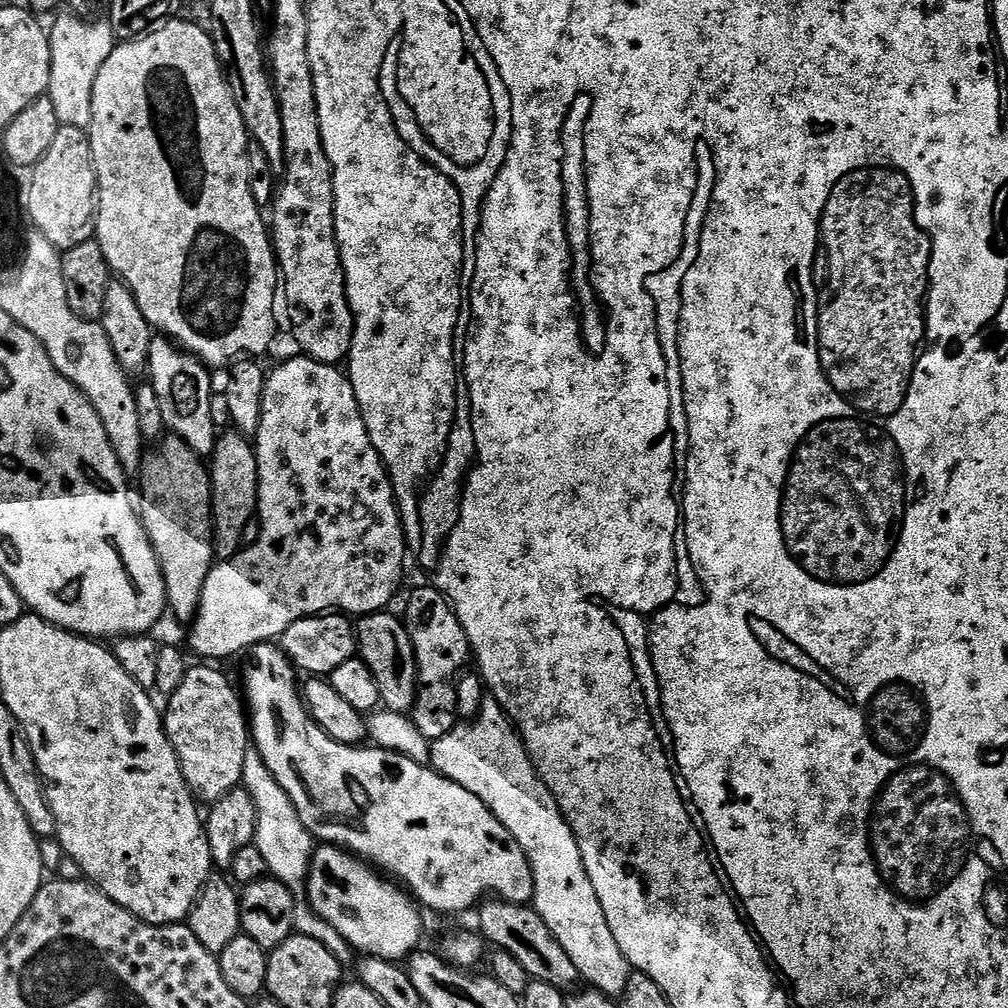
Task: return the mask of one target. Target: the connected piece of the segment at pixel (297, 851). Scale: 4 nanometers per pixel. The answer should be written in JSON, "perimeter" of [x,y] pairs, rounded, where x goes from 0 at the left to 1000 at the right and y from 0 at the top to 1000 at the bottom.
{"perimeter":[[[247,744],[244,748],[240,781],[248,788],[248,792],[252,792],[254,801],[252,836],[256,843],[260,843],[260,851],[264,851],[266,865],[273,873],[280,874],[288,882],[301,882],[306,871],[306,857],[310,854],[312,830],[304,823],[300,812],[296,812],[296,804],[292,804],[292,796],[288,796],[284,784],[276,780],[264,756],[253,744]]]}

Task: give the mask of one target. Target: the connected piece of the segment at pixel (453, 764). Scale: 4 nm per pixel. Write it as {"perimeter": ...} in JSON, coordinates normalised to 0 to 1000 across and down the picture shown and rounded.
{"perimeter":[[[487,692],[481,693],[472,711],[463,716],[453,717],[452,721],[445,724],[441,730],[428,735],[428,738],[409,718],[408,713],[395,706],[375,704],[364,711],[362,718],[365,724],[364,731],[372,741],[397,747],[409,755],[422,757],[426,753],[425,742],[429,742],[428,761],[444,774],[454,776],[454,780],[466,784],[470,792],[478,792],[478,796],[491,808],[494,815],[498,815],[498,819],[506,823],[514,839],[518,839],[530,871],[527,900],[531,901],[538,915],[542,915],[546,927],[554,931],[554,938],[562,942],[565,954],[569,954],[569,958],[575,963],[575,972],[601,989],[615,989],[621,982],[621,974],[625,967],[623,952],[617,946],[617,942],[613,942],[613,935],[609,935],[609,927],[605,927],[605,918],[601,916],[601,911],[597,907],[597,895],[593,895],[593,887],[589,887],[589,879],[585,879],[585,871],[579,862],[573,835],[565,819],[560,814],[560,809],[557,808],[548,785],[533,768],[528,753],[520,743],[520,735],[516,733],[499,702]]]}

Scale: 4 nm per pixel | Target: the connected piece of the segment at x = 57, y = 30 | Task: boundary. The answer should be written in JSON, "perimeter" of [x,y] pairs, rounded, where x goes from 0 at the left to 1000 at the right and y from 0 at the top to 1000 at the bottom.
{"perimeter":[[[74,14],[66,15],[57,15],[52,28],[50,24],[48,32],[50,85],[46,94],[50,97],[50,101],[54,101],[54,113],[58,113],[60,124],[86,129],[91,120],[93,81],[97,81],[97,69],[101,69],[101,62],[109,58],[117,41],[111,32],[110,24],[106,22],[95,24],[99,22],[92,22],[90,19]]]}

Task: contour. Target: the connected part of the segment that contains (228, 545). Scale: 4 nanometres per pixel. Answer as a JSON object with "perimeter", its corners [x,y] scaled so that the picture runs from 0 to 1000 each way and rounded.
{"perimeter":[[[233,427],[219,432],[208,453],[210,474],[210,522],[212,552],[215,557],[228,556],[240,544],[240,526],[251,519],[256,490],[256,462],[251,441]]]}

